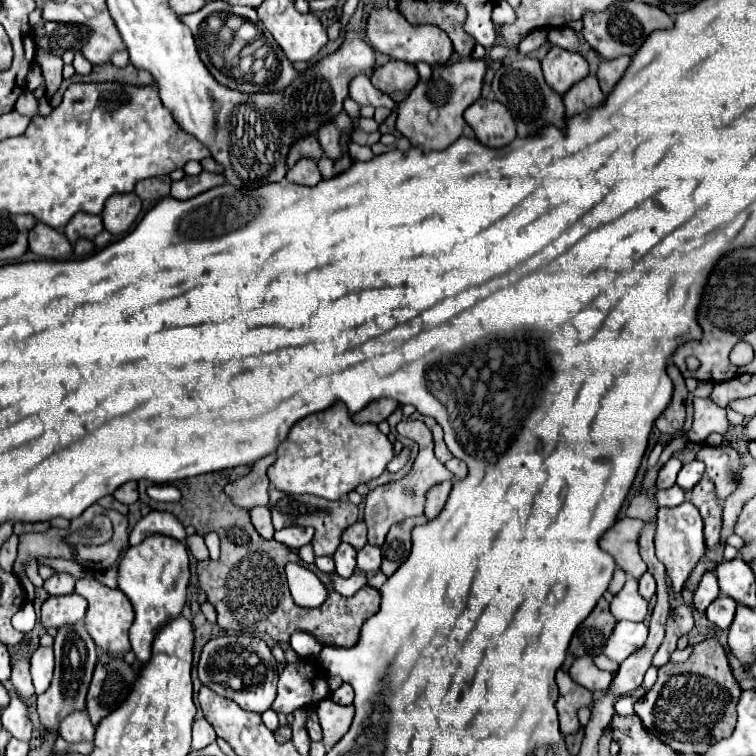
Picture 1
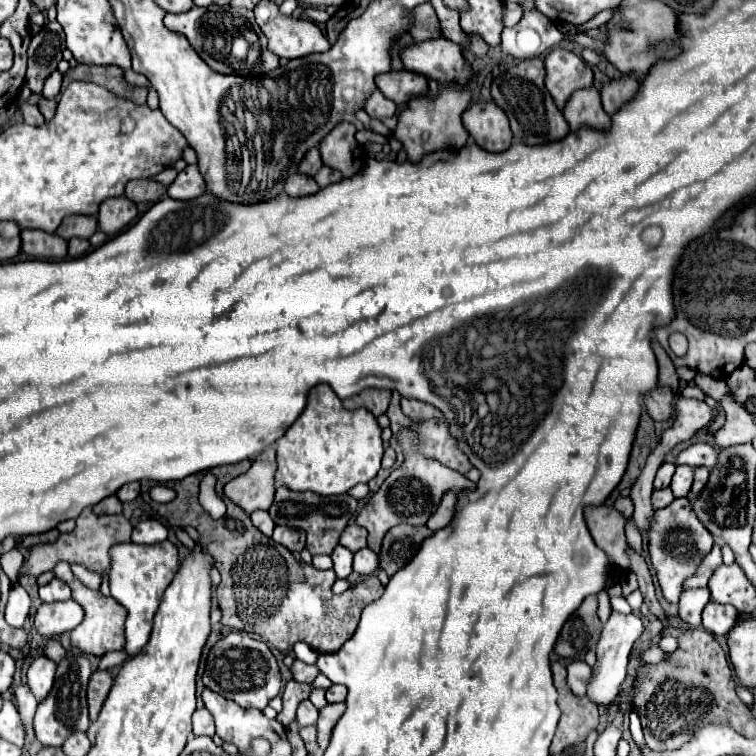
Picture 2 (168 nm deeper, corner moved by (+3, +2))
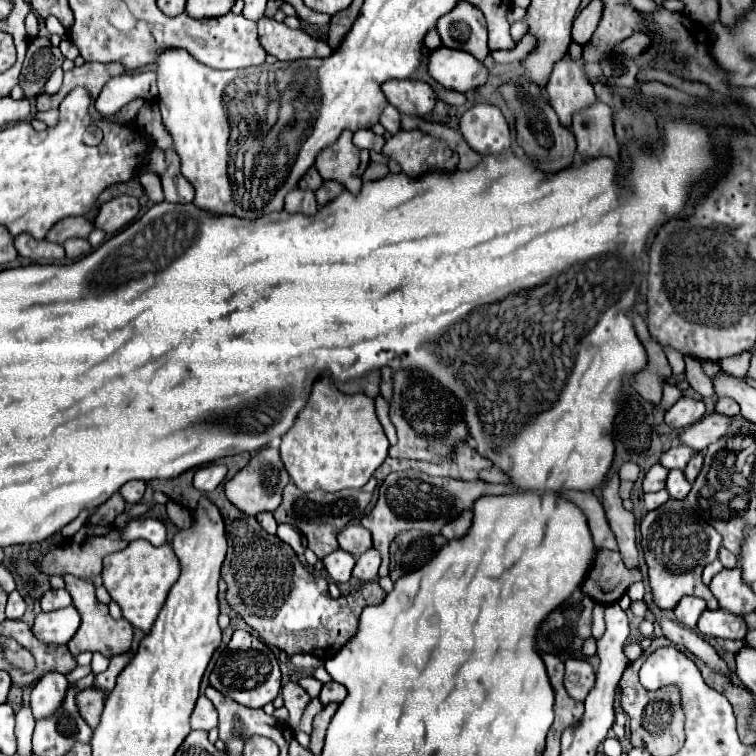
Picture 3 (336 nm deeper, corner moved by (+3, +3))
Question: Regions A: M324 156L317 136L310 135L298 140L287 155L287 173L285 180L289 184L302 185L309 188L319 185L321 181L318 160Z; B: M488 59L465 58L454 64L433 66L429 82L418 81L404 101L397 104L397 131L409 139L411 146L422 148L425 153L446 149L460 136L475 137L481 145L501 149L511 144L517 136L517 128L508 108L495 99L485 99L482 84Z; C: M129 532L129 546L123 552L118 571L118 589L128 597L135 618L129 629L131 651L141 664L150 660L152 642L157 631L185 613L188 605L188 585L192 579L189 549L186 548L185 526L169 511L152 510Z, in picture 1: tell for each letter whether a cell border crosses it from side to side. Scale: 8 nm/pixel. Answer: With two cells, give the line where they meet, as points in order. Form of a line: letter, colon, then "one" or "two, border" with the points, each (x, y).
A: two, border (316, 162), (304, 157), (287, 168)
B: two, border (483, 96), (472, 102), (462, 114), (463, 119), (470, 127), (474, 136)
C: two, border (184, 542), (171, 536), (156, 533), (144, 538), (137, 544), (129, 546)

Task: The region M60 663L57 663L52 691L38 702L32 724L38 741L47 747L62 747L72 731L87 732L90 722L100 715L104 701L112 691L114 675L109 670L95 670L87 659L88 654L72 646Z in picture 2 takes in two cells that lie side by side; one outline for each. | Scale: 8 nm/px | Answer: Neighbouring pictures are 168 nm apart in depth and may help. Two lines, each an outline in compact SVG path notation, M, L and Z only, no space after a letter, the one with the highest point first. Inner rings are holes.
M72 646L60 663L57 663L56 674L52 691L38 702L32 724L38 741L47 747L62 747L72 731L87 732L90 725L88 716L88 702L86 691L91 675L94 673L88 654Z
M95 670L88 682L86 691L88 702L88 716L90 722L95 722L100 715L104 701L112 691L114 675L109 670Z

